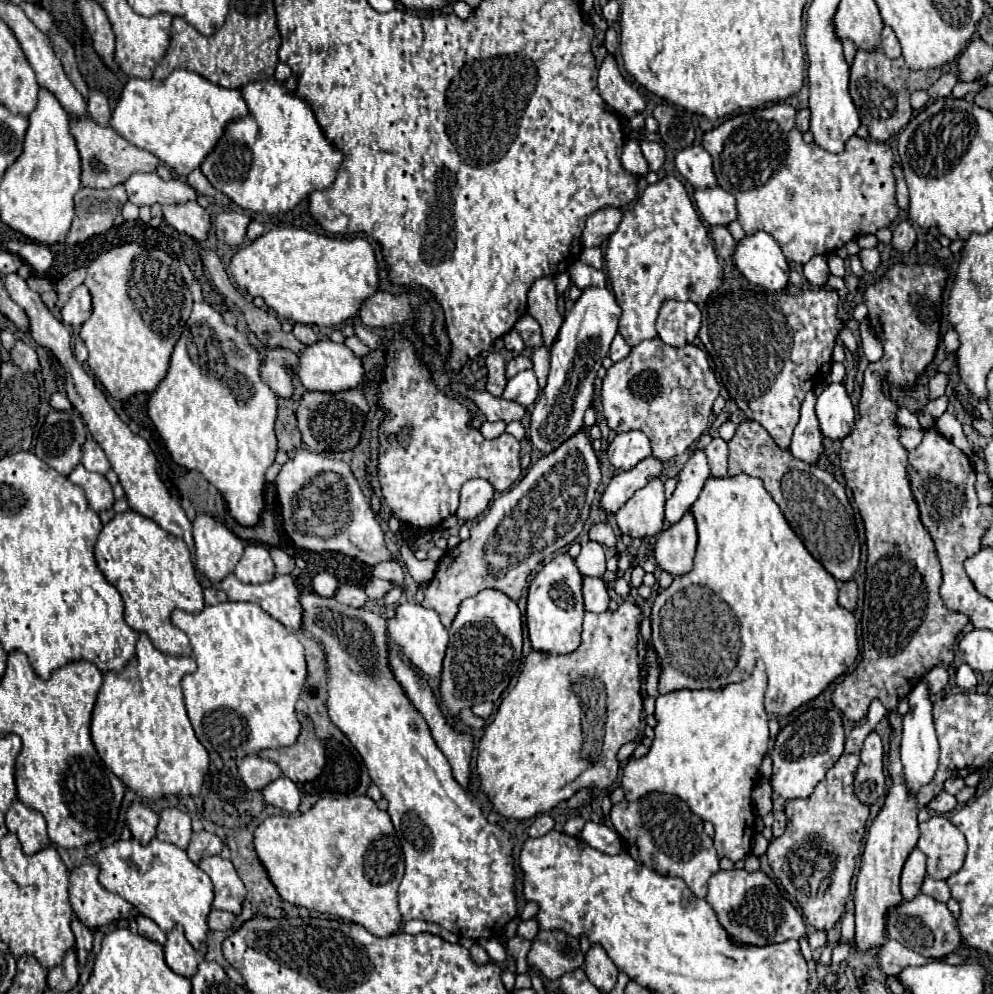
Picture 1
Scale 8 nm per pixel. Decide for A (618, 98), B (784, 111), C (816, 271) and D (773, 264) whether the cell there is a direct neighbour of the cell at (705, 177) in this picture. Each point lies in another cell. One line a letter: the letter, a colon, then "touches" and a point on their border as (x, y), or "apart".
A: apart
B: touches (712, 162)
C: apart
D: apart

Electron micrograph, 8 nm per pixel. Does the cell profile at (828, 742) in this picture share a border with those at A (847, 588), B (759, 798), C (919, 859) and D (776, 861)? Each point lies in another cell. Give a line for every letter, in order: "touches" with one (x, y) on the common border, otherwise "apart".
A: apart
B: touches (771, 788)
C: apart
D: touches (819, 781)

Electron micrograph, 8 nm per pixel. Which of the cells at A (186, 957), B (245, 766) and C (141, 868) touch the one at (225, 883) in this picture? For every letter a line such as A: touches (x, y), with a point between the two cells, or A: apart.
A: apart
B: apart
C: touches (211, 882)

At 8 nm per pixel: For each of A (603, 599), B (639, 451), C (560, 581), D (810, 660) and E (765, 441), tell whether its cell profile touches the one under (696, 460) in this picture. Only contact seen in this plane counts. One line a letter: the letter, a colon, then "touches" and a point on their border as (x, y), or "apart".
A: apart
B: apart
C: apart
D: touches (699, 493)
E: apart

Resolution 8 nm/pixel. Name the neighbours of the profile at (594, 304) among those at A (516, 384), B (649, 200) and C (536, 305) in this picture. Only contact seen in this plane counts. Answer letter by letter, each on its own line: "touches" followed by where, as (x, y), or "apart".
A: touches (538, 396)
B: touches (618, 305)
C: touches (557, 332)

